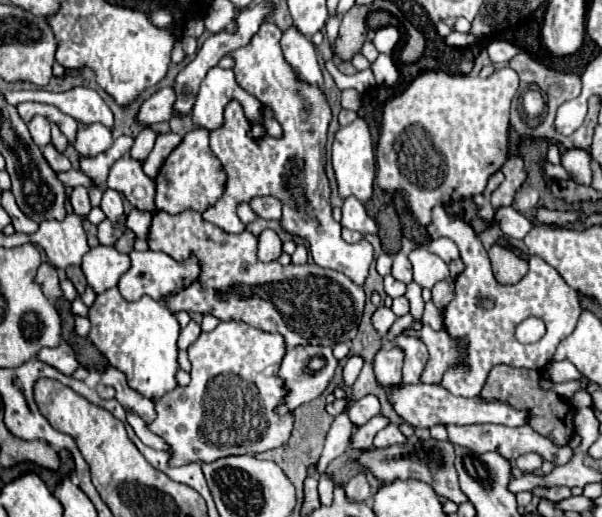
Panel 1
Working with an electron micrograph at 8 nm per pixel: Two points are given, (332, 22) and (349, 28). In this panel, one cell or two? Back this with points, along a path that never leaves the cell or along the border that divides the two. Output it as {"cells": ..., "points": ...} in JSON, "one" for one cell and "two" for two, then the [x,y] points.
{"cells":"two","points":[[335,52],[335,42],[338,40],[338,35],[340,32],[340,19]]}

